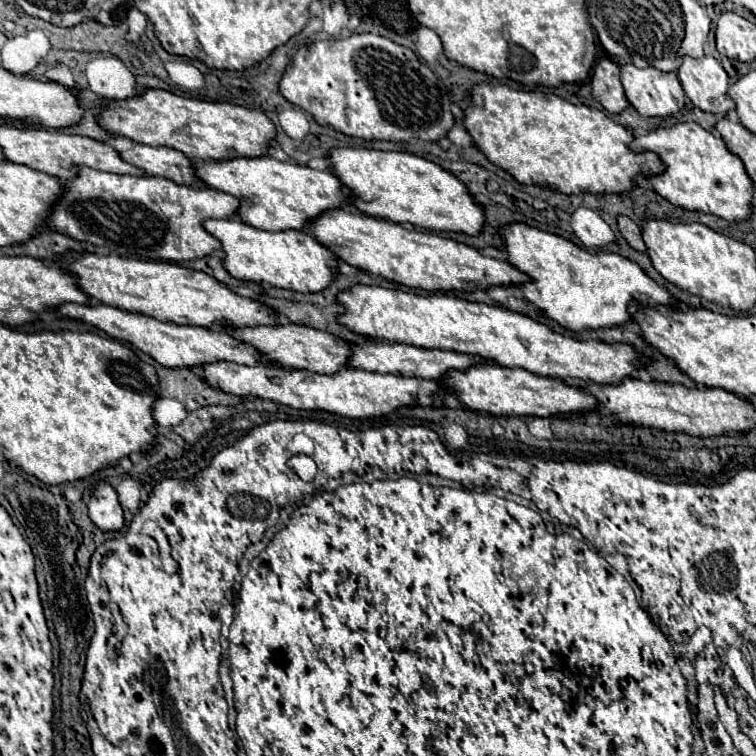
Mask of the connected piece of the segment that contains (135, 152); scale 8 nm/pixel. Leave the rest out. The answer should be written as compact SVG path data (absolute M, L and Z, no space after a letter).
M135 145L133 149L121 151L121 159L137 169L143 169L145 175L165 177L179 185L197 185L205 187L191 169L191 161L175 149L169 147L151 147L151 145Z

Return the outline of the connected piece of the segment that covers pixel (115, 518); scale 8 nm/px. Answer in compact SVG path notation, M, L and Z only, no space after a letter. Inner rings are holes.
M99 483L87 503L89 519L103 531L119 531L123 527L123 509L117 493L109 483Z

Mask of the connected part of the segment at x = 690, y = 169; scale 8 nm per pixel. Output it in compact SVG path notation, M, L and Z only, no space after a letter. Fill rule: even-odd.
M679 123L679 125L673 125L669 129L655 129L645 137L637 137L631 143L631 147L635 151L649 149L649 151L655 151L661 157L661 161L665 163L665 171L659 173L659 175L649 177L649 183L653 185L653 189L661 197L665 197L673 205L689 209L689 211L711 213L711 215L717 215L717 217L721 217L725 221L731 221L731 223L733 221L747 221L753 215L751 199L753 199L753 193L755 193L755 183L747 175L743 161L727 149L727 145L721 137L715 137L713 133L705 131L701 125L697 125L697 123Z

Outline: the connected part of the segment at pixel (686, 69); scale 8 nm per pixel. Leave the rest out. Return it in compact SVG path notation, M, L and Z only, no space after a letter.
M685 57L679 67L679 81L685 95L701 111L725 115L729 109L735 109L733 99L727 95L729 77L715 57Z

